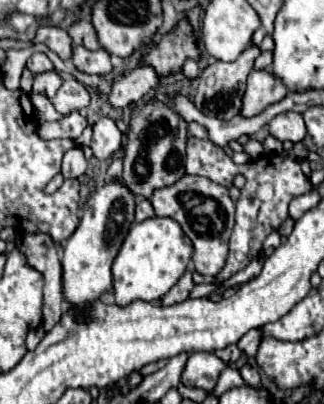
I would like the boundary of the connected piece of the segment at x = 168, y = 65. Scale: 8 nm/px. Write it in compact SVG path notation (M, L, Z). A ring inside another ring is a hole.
M188 17L180 19L170 33L162 35L156 43L152 43L148 55L140 61L140 67L150 65L160 79L166 79L168 75L180 73L186 59L200 59L198 37Z

